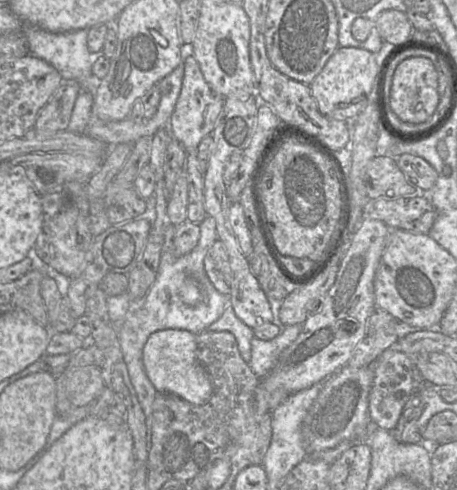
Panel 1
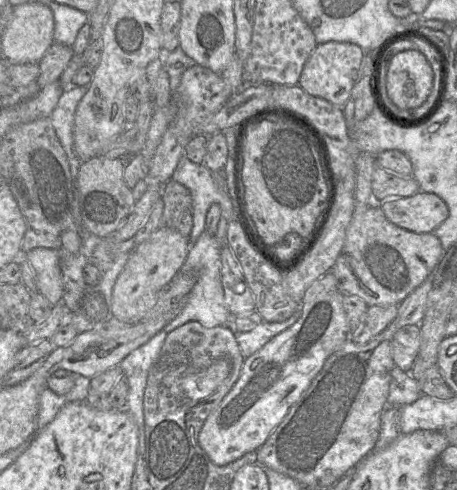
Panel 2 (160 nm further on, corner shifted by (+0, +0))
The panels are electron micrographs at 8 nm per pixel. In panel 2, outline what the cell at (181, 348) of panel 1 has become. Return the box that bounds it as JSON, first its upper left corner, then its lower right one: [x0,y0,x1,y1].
[180,358,231,400]

